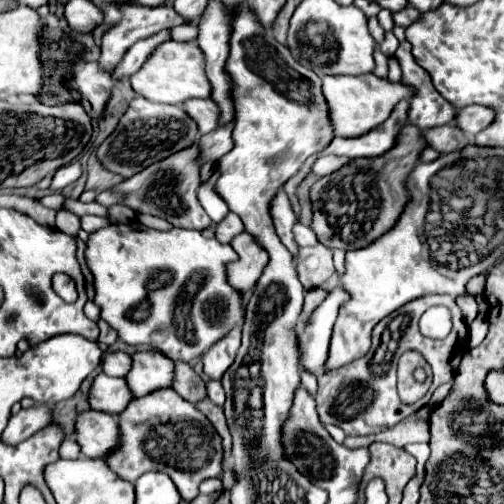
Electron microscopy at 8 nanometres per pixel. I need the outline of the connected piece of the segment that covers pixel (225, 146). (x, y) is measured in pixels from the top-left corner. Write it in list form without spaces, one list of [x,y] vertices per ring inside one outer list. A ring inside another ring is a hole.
[[[235,120],[220,126],[199,140],[199,166],[207,161],[217,162],[222,156],[233,148],[232,130]]]

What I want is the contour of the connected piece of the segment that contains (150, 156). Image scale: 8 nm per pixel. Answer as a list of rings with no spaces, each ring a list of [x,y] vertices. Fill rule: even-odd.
[[[137,96],[129,104],[123,118],[119,120],[115,132],[97,148],[97,158],[107,170],[129,178],[145,170],[149,164],[193,146],[195,140],[197,140],[197,124],[181,106],[157,104]]]

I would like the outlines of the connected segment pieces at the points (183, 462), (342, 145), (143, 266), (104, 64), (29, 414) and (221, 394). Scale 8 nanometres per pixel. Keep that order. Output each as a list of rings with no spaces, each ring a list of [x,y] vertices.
[[[173,388],[155,390],[143,398],[135,398],[119,416],[121,448],[105,462],[129,482],[135,482],[145,470],[157,470],[171,476],[183,500],[193,500],[199,494],[199,484],[207,478],[223,474],[221,436],[213,424],[193,404],[183,400]]]
[[[399,102],[393,110],[393,114],[385,120],[385,124],[377,126],[373,132],[367,132],[365,136],[359,138],[335,138],[327,148],[325,154],[333,154],[333,156],[349,156],[349,158],[377,158],[385,152],[389,152],[389,148],[393,148],[393,144],[397,144],[399,132],[401,128],[407,124],[407,112],[409,112],[409,104]]]
[[[139,222],[111,224],[97,230],[87,240],[87,264],[95,276],[95,302],[101,306],[101,318],[117,330],[119,340],[129,346],[151,346],[171,360],[193,360],[215,342],[225,338],[233,326],[243,326],[243,296],[225,280],[225,268],[237,260],[231,244],[207,240],[197,230],[171,228],[159,232]]]
[[[131,4],[131,6],[121,6],[119,8],[123,18],[103,36],[103,44],[101,44],[101,56],[99,56],[99,68],[113,74],[113,68],[117,68],[117,64],[121,62],[121,56],[125,56],[125,52],[139,42],[141,38],[153,36],[155,32],[163,30],[163,28],[173,28],[173,26],[181,26],[185,24],[185,18],[179,16],[171,6],[143,6],[143,4]]]
[[[35,404],[11,416],[7,428],[1,434],[1,440],[5,444],[19,444],[47,424],[51,424],[51,404]]]
[[[217,380],[207,382],[207,398],[209,398],[211,402],[215,402],[217,406],[221,406],[221,404],[225,402],[225,390],[223,390],[221,382],[217,382]]]

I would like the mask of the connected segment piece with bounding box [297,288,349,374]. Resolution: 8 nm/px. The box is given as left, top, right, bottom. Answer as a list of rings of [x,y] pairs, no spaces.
[[[335,288],[327,298],[313,310],[313,316],[297,330],[297,342],[301,352],[301,368],[307,372],[321,372],[329,358],[329,340],[339,306],[347,300],[347,292]]]

